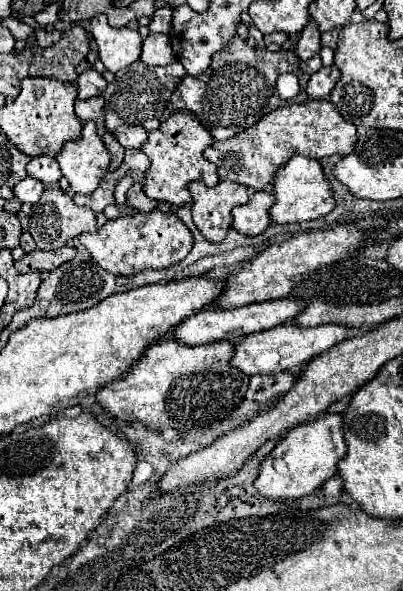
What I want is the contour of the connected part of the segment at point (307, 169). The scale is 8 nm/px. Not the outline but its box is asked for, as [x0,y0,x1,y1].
[269,155,335,225]

